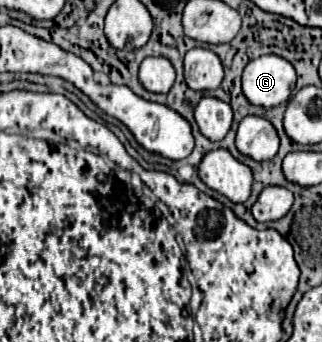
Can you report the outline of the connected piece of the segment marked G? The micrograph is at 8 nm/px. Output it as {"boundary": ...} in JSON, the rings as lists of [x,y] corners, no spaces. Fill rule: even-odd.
{"boundary":[[[278,55],[252,59],[242,75],[242,91],[252,105],[274,107],[286,103],[296,85],[296,71]]]}

